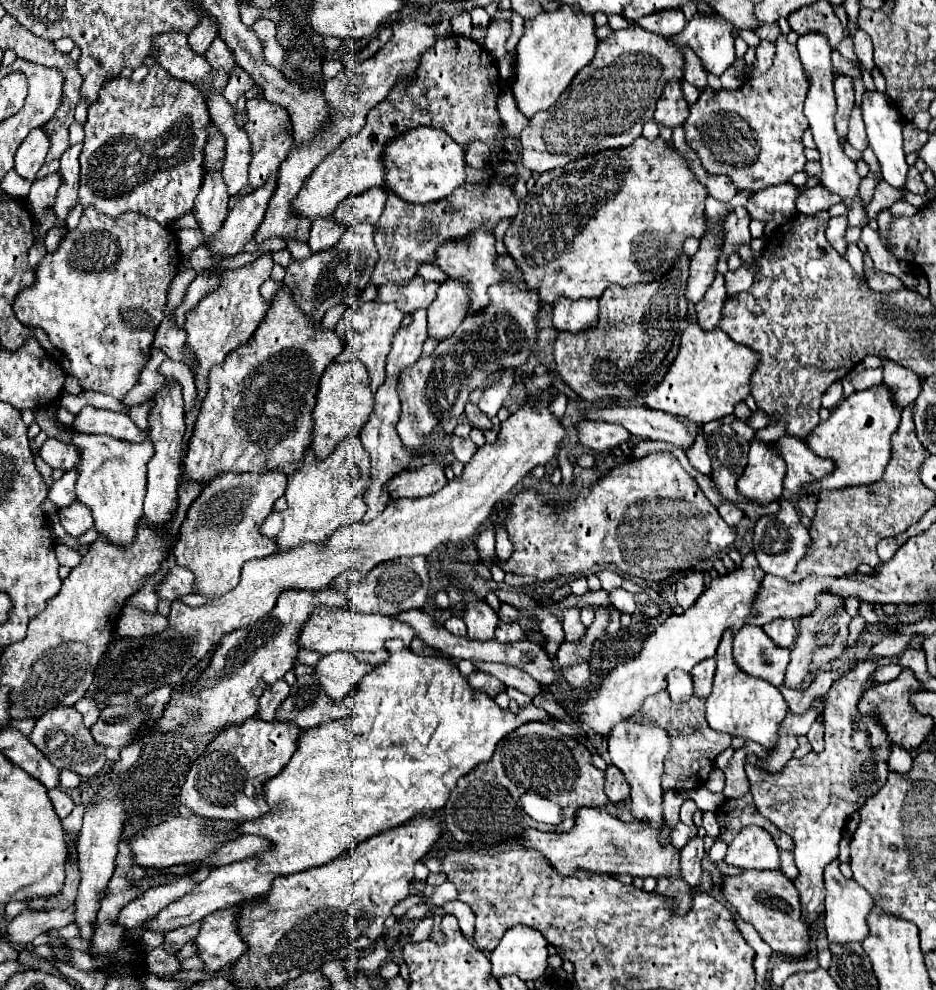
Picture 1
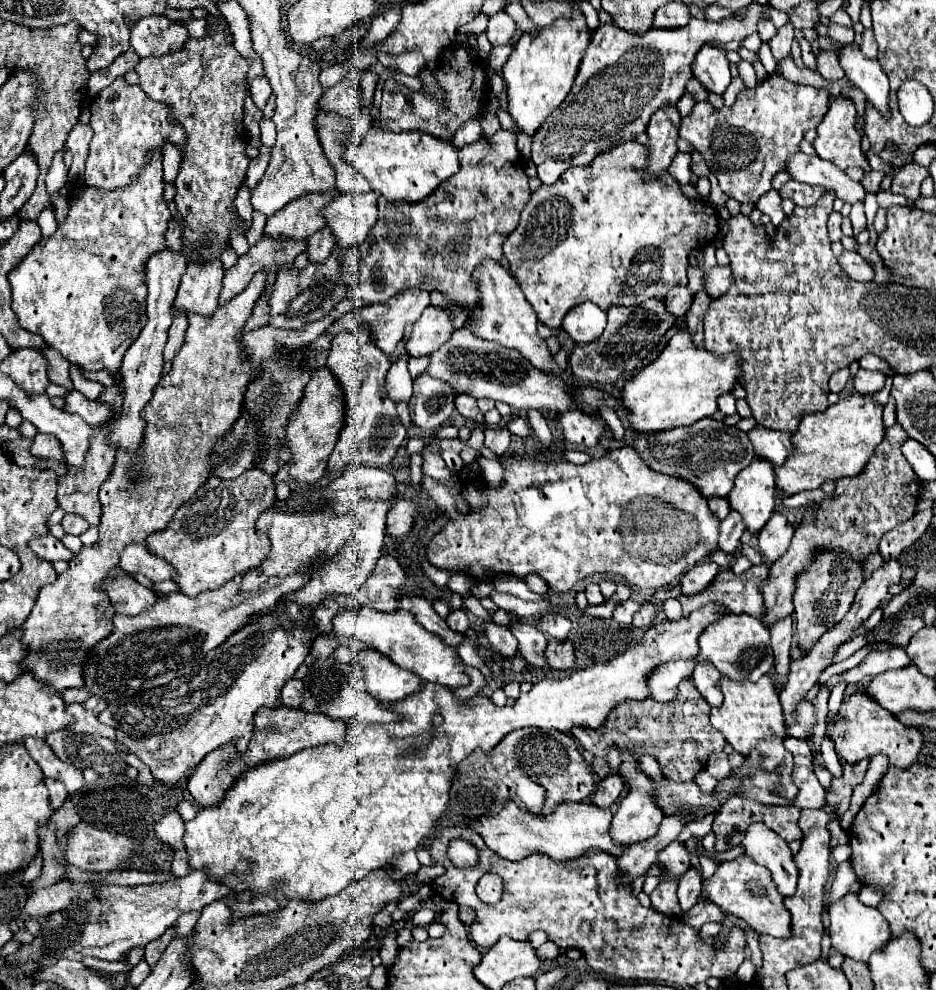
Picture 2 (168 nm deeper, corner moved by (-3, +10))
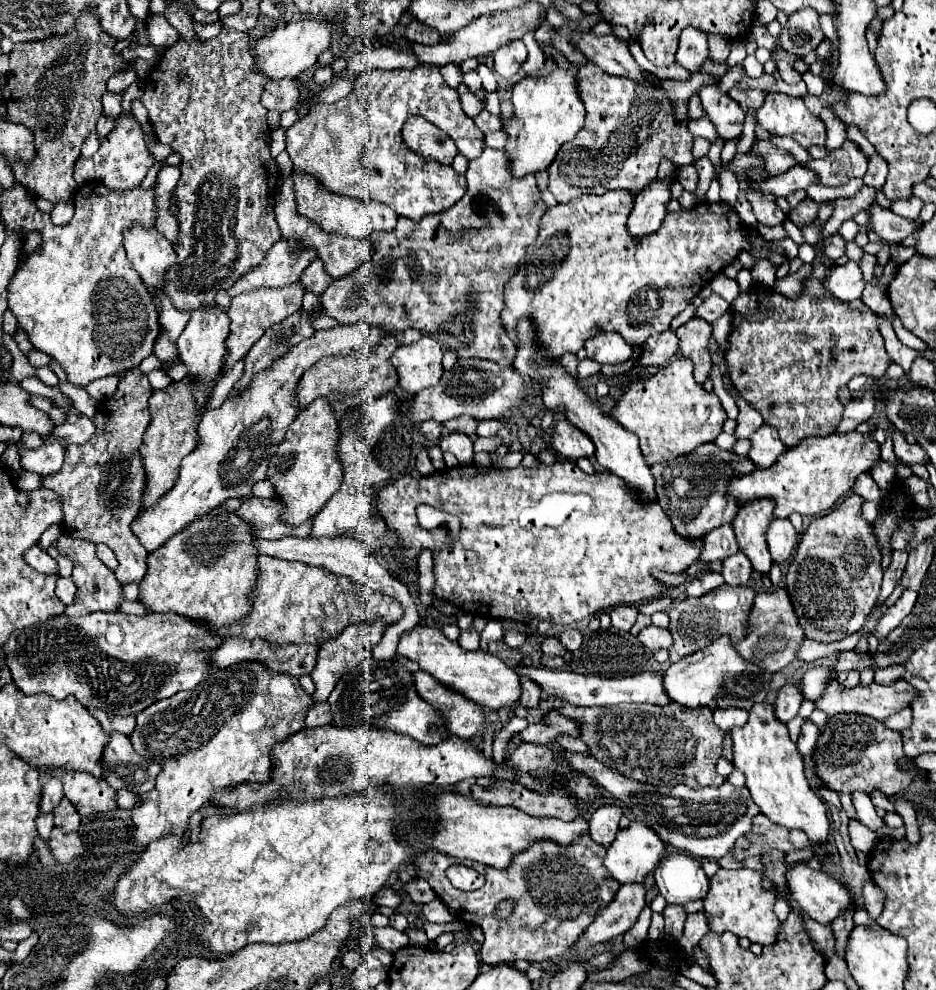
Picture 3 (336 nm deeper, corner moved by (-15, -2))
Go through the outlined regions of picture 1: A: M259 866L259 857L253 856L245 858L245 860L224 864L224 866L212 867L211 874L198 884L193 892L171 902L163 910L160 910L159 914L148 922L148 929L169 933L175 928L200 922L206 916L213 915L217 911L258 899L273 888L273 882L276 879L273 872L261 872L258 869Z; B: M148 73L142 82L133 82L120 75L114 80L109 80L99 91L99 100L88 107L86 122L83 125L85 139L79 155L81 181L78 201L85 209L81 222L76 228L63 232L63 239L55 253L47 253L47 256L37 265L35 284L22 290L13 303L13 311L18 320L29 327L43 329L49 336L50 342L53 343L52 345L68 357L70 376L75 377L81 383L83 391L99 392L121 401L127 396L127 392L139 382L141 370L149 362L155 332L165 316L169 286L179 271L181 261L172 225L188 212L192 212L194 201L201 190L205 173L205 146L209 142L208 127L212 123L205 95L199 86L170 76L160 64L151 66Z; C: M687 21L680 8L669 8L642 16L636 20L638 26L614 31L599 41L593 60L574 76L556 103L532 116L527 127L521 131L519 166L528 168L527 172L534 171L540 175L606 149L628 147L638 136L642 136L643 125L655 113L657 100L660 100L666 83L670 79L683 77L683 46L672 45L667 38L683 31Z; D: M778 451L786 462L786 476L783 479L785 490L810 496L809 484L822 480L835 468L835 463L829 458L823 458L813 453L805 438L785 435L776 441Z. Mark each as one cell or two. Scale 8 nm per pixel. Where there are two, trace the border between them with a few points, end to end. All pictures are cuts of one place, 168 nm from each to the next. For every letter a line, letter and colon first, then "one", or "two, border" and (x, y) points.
A: one
B: two, border (84, 208), (91, 206), (111, 216), (133, 211), (171, 228)
C: two, border (638, 26), (652, 32), (666, 38)
D: one

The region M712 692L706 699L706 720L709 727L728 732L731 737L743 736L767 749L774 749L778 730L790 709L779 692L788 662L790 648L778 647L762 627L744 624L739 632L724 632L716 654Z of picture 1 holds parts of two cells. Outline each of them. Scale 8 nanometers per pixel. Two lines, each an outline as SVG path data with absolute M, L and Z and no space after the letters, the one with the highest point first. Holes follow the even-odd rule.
M744 624L734 633L732 651L735 664L746 675L766 680L776 687L782 684L790 662L790 648L778 647L762 627Z
M724 632L716 654L715 677L712 692L706 699L706 720L709 727L720 732L728 732L731 737L743 736L767 749L774 749L778 730L790 709L787 702L774 684L746 675L733 659L734 632Z

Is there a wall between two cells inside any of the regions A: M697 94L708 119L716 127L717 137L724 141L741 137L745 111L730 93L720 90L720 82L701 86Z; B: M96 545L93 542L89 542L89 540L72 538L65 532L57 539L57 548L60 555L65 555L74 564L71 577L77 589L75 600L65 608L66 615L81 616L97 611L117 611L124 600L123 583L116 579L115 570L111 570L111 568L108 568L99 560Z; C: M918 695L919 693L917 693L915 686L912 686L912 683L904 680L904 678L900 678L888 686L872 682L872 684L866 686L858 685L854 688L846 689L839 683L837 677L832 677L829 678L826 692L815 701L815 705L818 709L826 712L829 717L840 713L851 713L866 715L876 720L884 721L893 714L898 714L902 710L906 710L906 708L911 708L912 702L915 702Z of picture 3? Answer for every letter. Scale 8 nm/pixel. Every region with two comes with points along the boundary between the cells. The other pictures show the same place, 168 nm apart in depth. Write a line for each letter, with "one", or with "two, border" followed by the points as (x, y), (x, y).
A: one
B: one
C: one

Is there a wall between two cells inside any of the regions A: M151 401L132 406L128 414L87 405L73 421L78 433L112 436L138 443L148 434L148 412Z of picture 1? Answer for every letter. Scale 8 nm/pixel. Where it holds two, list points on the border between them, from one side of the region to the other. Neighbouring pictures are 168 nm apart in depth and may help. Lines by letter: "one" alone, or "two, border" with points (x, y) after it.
A: two, border (128, 414), (139, 428), (147, 432)

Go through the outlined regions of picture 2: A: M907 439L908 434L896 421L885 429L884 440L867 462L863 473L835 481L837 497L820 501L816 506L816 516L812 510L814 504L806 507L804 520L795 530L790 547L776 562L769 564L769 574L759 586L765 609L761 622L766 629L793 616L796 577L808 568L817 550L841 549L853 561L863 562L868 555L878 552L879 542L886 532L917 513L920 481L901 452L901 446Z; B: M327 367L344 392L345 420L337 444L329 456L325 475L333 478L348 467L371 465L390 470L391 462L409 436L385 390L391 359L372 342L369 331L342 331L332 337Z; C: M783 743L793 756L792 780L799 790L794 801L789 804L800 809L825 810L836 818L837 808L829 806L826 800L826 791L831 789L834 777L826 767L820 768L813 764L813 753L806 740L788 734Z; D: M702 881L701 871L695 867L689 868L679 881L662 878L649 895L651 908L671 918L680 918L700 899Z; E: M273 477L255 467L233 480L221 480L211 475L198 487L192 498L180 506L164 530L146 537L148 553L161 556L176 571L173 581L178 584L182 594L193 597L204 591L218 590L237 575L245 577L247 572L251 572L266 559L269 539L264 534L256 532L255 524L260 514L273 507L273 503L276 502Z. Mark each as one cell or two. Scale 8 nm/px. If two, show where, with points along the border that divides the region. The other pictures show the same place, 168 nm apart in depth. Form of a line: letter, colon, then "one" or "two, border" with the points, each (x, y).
A: one
B: one
C: two, border (813, 764), (813, 773), (825, 791)
D: two, border (679, 881), (676, 886), (676, 896), (682, 913)
E: one

